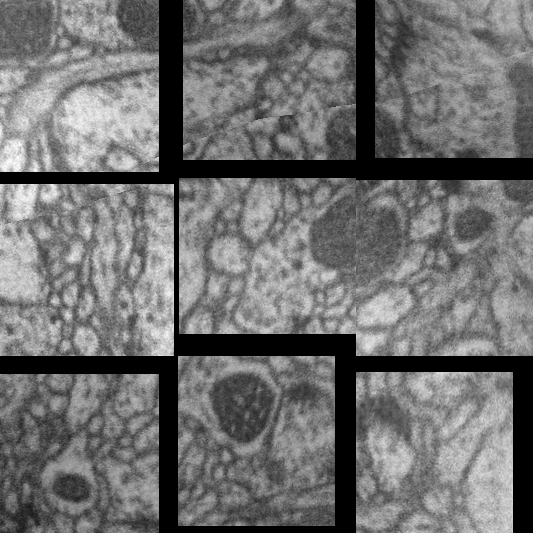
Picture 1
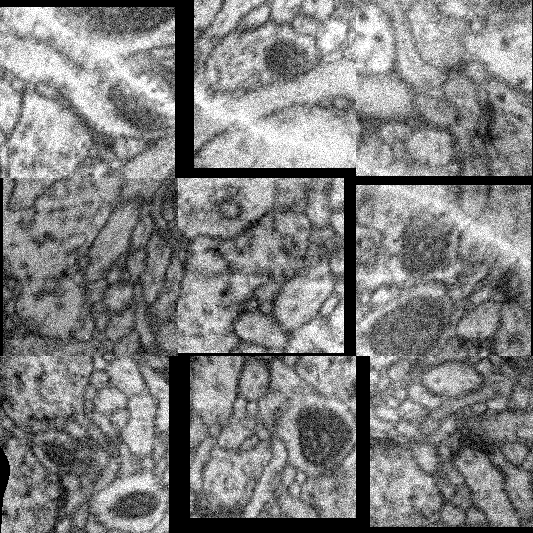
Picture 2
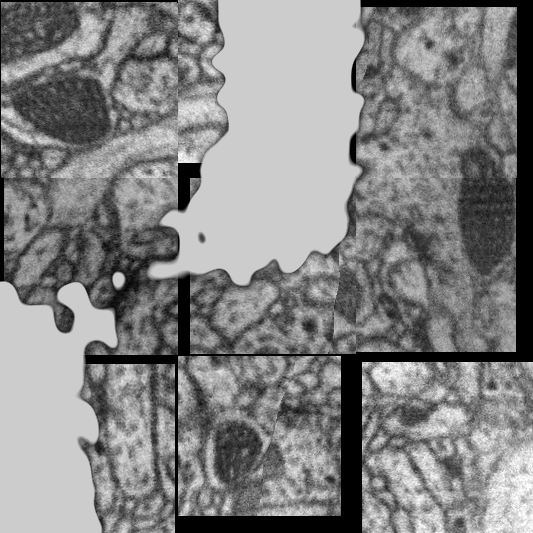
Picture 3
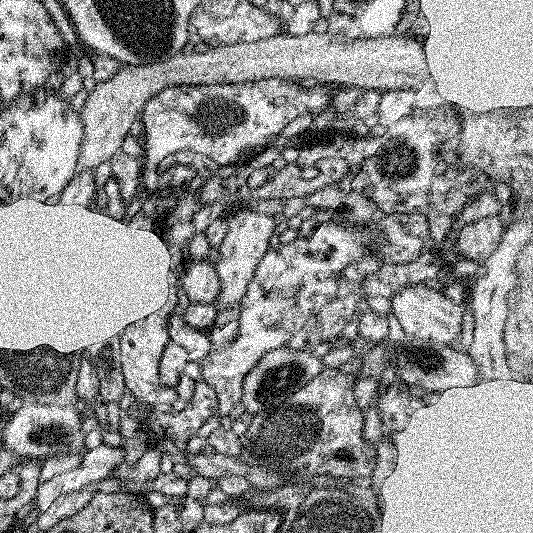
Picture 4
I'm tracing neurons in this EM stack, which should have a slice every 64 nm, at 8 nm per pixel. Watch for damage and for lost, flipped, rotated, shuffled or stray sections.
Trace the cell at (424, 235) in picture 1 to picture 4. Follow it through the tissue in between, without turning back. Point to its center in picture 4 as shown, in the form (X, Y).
(479, 241)

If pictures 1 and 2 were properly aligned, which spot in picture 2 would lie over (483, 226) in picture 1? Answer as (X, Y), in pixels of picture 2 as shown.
(525, 343)

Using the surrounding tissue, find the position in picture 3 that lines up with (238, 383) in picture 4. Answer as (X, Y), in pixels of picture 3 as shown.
(204, 452)

